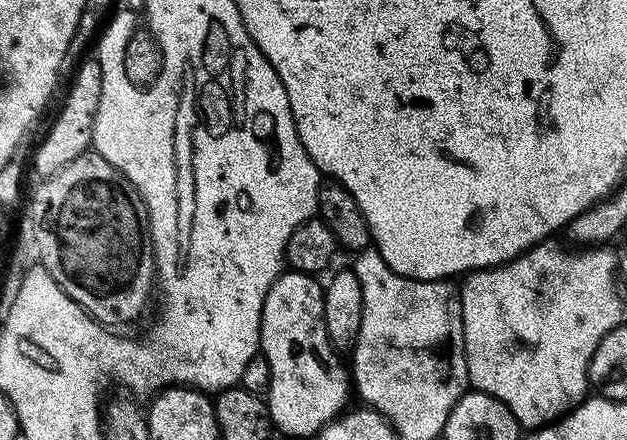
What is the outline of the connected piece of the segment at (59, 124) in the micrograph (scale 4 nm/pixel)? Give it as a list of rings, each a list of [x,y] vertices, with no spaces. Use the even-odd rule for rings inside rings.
[[[90,58],[78,68],[74,81],[70,84],[70,93],[54,120],[54,125],[46,132],[42,145],[34,152],[34,168],[39,172],[39,177],[54,176],[72,158],[83,156],[91,147],[94,138],[94,119],[96,106],[100,106],[100,86],[102,85],[102,71],[97,59]]]

